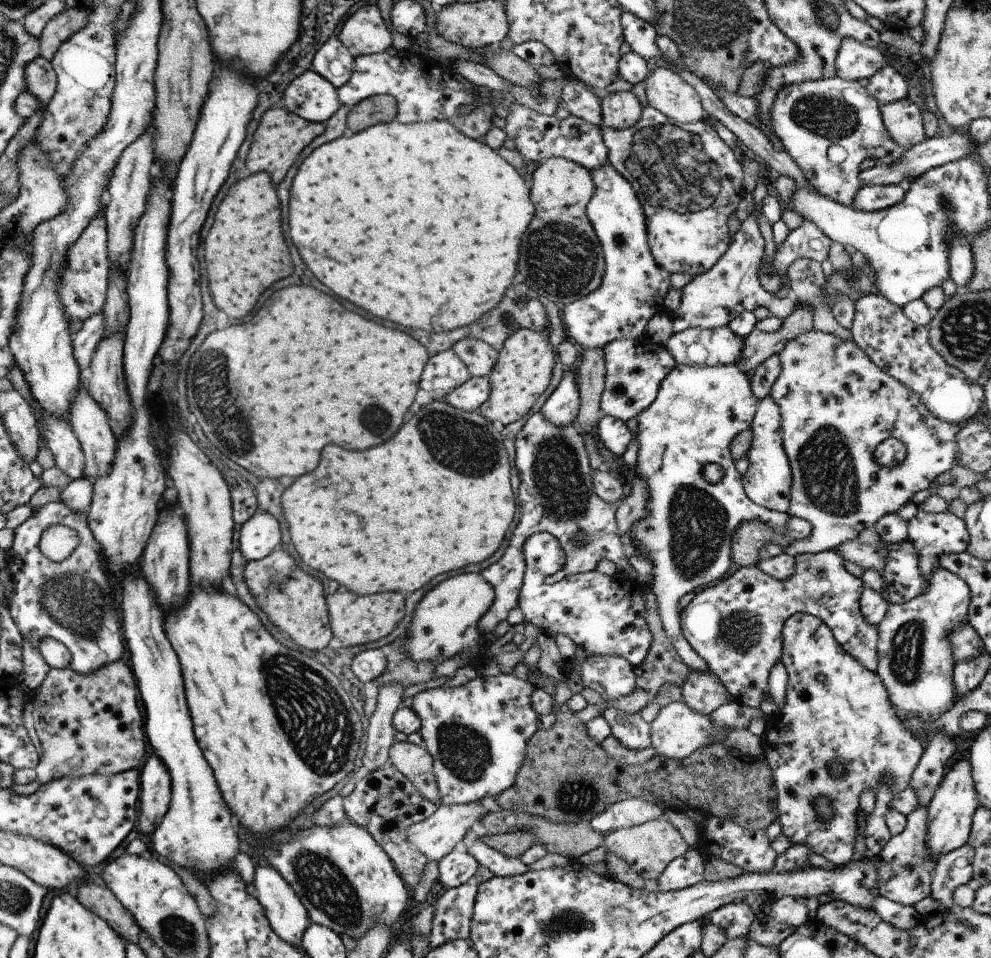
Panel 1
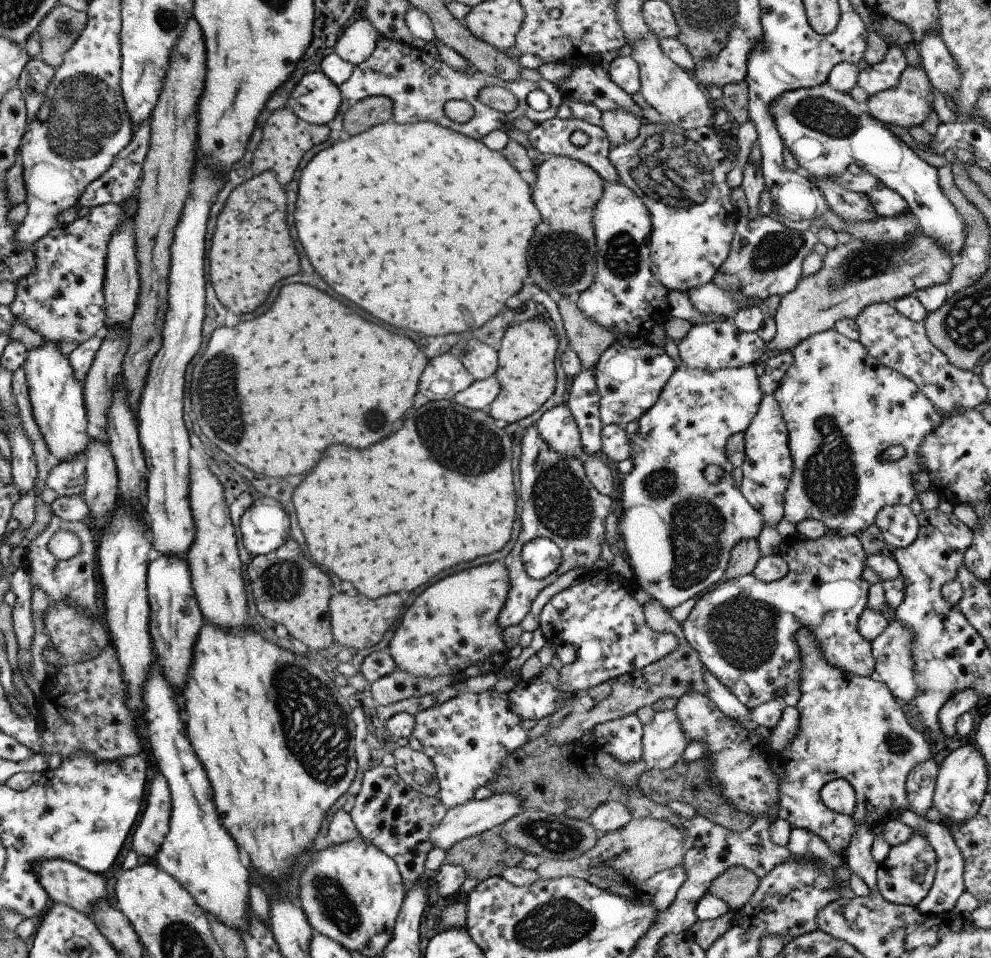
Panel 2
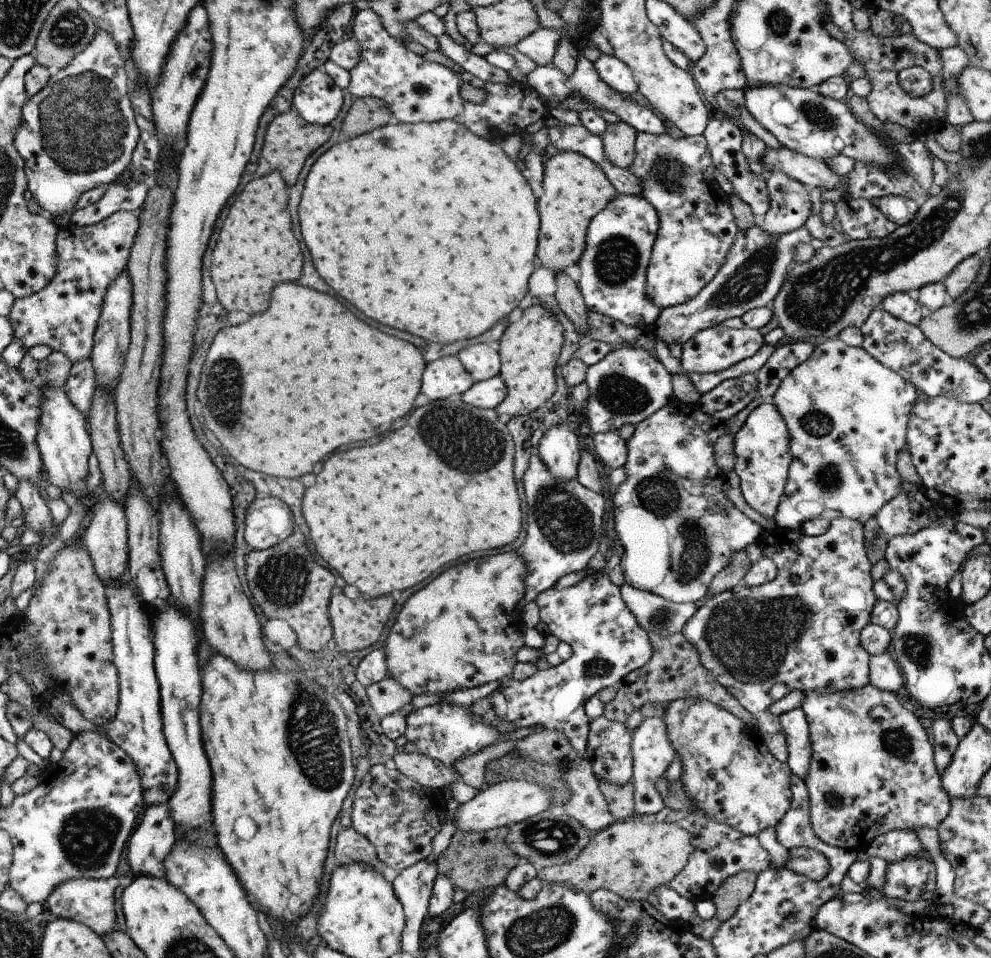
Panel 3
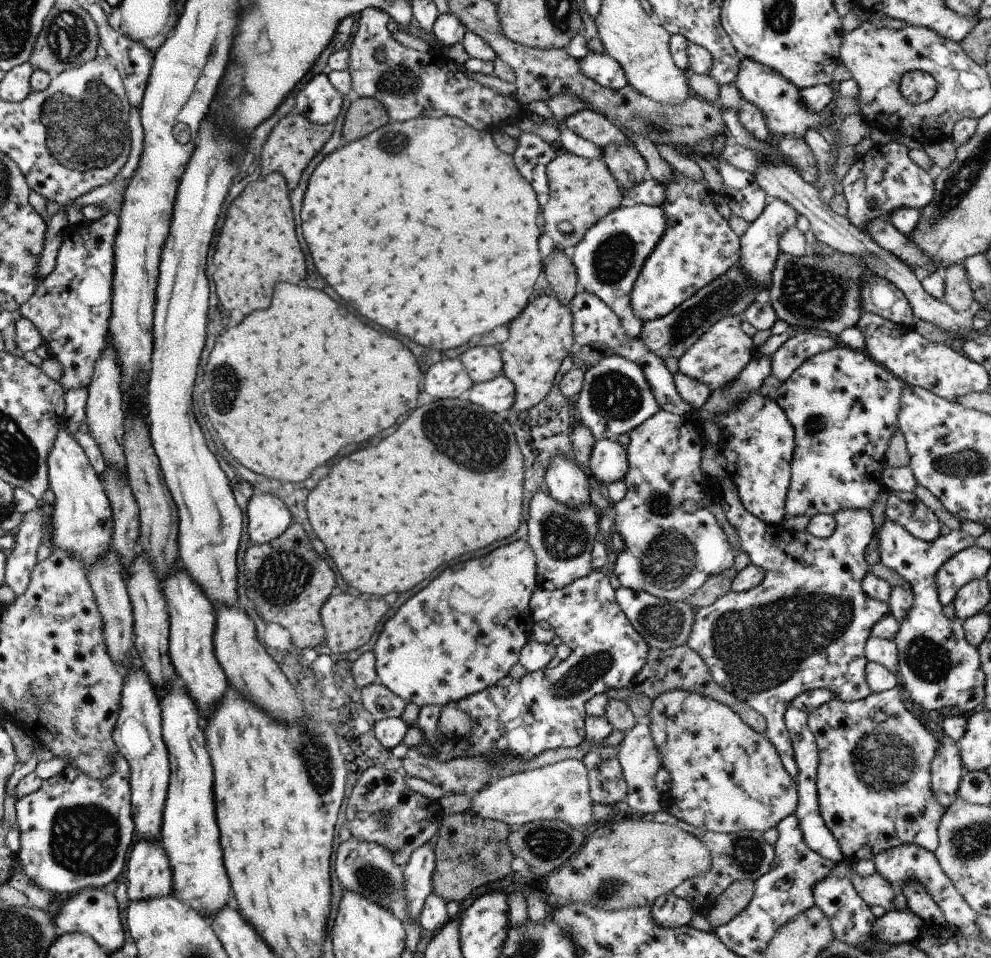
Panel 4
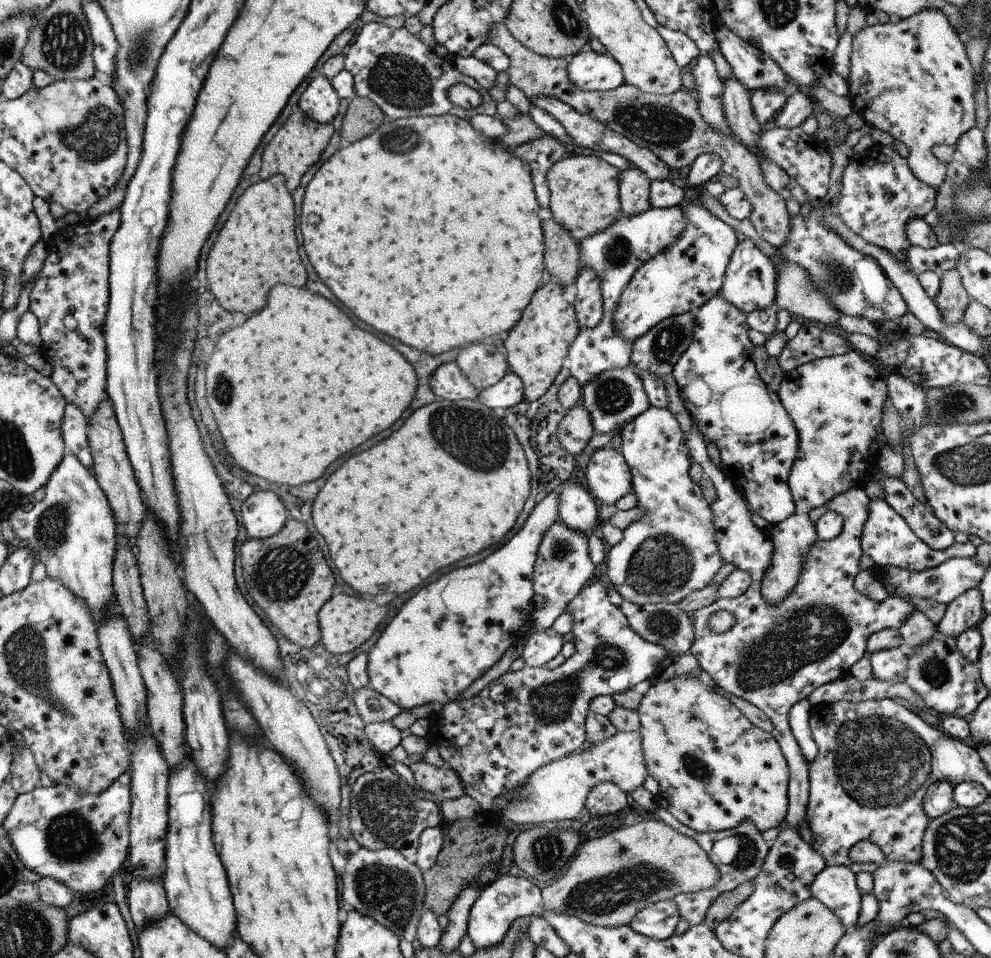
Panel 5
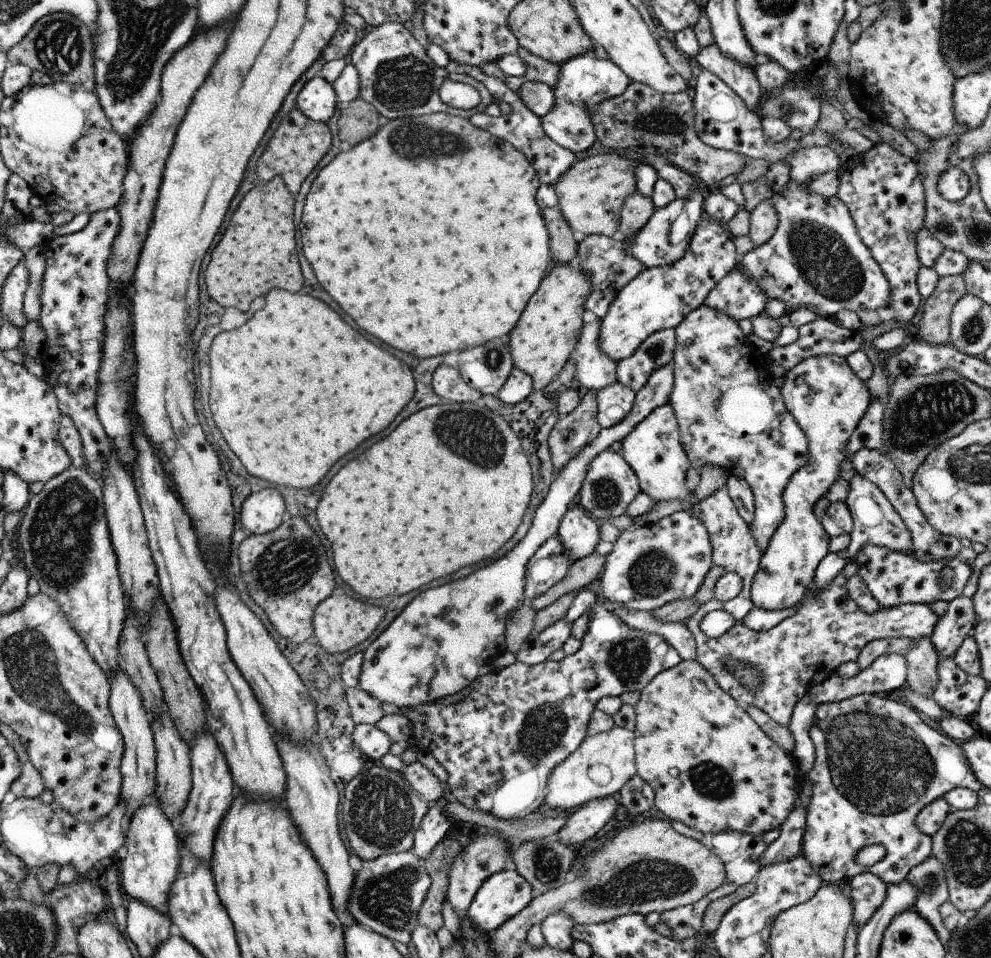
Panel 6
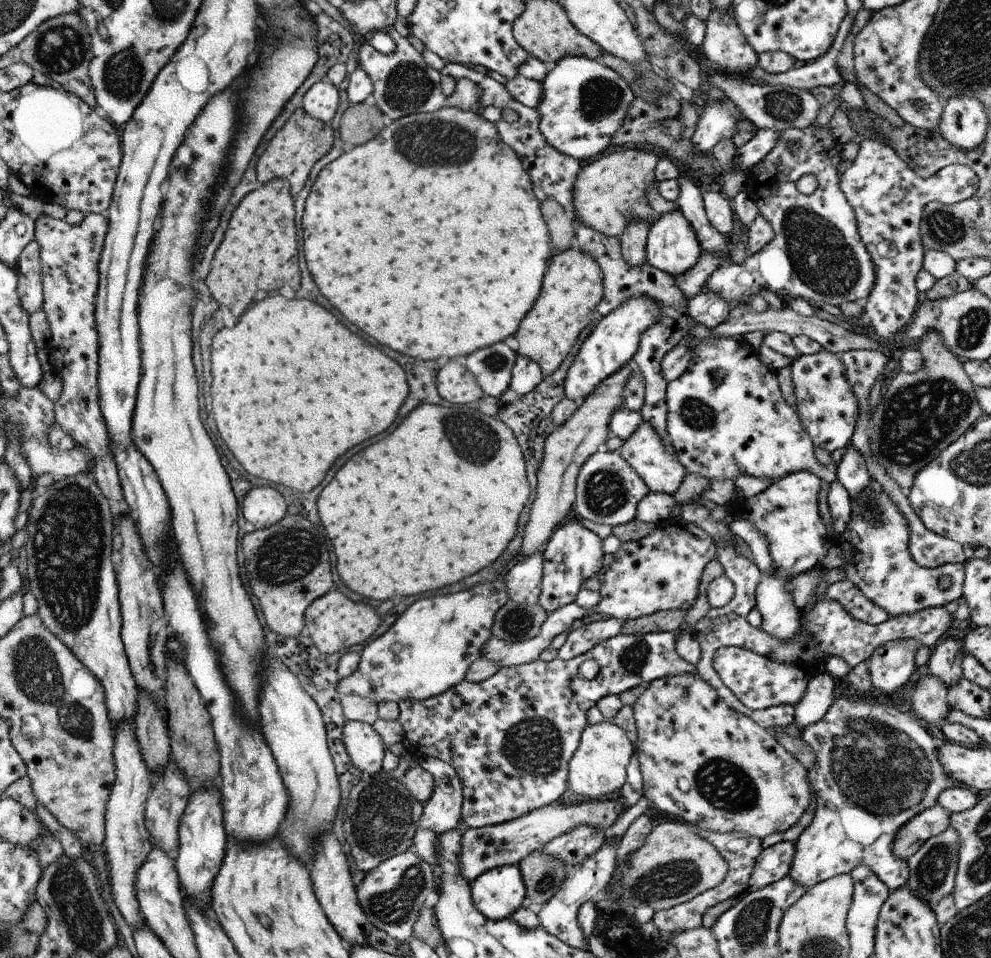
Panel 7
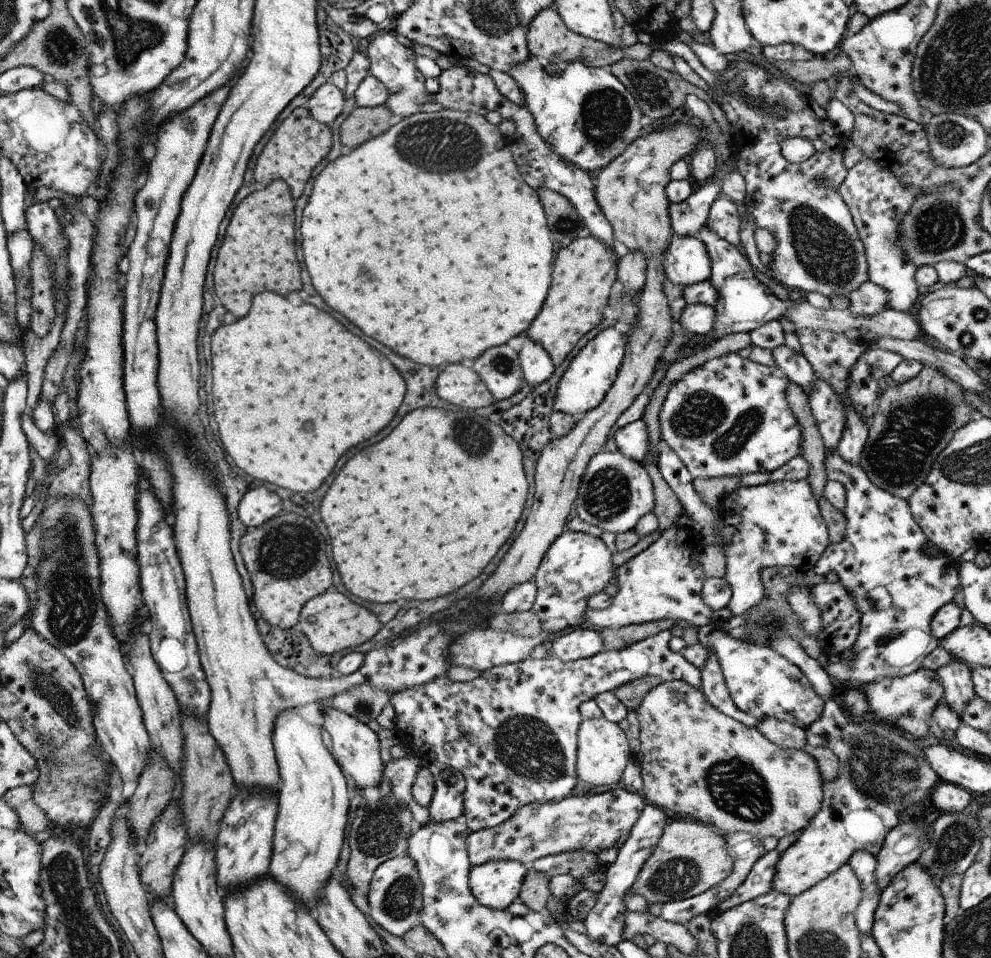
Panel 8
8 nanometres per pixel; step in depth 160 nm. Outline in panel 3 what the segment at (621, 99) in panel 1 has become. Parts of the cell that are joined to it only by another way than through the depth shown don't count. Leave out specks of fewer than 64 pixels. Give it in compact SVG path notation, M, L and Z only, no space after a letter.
M620 122L606 127L601 136L605 157L618 168L628 169L636 156L637 130L628 123Z

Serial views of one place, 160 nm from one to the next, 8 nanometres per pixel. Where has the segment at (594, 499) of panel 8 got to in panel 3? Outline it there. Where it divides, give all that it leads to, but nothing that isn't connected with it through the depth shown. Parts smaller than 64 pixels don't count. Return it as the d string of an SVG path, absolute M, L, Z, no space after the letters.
M618 432L598 433L592 437L594 452L600 457L600 462L608 468L617 469L627 463L627 442Z

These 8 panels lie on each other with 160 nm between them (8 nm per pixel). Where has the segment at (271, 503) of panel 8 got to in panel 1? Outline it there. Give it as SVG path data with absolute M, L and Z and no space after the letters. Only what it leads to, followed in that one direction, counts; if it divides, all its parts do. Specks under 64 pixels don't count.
M258 510L240 528L240 552L248 561L258 561L281 547L282 534L278 520Z

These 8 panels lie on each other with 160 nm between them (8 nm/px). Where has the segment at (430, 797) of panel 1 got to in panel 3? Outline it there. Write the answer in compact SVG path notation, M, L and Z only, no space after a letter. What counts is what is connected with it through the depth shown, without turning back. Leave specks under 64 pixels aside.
M409 748L393 756L397 769L404 776L431 789L442 789L446 785L460 779L456 769L445 765L442 761L435 761L423 753L410 752Z

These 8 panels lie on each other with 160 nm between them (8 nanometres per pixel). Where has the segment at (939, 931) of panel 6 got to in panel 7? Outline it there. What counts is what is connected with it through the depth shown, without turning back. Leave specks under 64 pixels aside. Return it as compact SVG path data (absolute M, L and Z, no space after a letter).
M949 825L938 836L926 840L907 862L909 867L907 887L914 892L914 896L924 900L934 911L944 898L953 894L958 867L958 832Z

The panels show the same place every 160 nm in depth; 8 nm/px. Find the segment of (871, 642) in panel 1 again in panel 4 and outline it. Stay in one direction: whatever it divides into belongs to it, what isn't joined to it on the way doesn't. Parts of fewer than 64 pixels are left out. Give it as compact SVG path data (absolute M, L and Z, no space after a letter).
M729 477L719 480L723 487L721 505L728 522L734 526L740 538L740 550L750 557L752 565L762 568L765 578L760 585L747 592L729 591L714 604L700 608L693 616L688 647L704 660L713 680L737 700L748 704L766 720L765 736L772 742L780 756L784 769L796 780L793 747L785 726L785 713L792 700L808 690L828 688L834 699L856 701L870 694L866 682L866 640L872 626L891 613L888 604L871 598L862 590L869 565L864 553L874 536L874 522L870 511L840 510L834 515L836 529L827 538L814 537L807 531L794 531L770 526L744 508L736 486Z

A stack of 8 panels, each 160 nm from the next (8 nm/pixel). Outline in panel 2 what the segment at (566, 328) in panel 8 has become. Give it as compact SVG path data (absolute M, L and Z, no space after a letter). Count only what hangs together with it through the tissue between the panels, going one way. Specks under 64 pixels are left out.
M544 314L532 320L512 326L502 340L498 354L498 369L495 376L502 386L502 391L495 403L486 411L503 424L527 419L534 412L545 409L554 393L557 382L554 372L554 358L558 350L558 338L554 330L544 322Z

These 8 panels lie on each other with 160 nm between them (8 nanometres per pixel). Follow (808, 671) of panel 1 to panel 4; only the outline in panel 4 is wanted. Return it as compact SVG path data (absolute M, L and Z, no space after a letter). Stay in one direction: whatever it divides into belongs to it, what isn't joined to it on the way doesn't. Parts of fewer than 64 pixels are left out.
M899 687L880 693L871 692L867 698L852 702L838 699L830 700L830 702L826 702L819 708L814 708L807 713L807 724L819 750L819 766L815 781L819 814L822 816L825 825L830 827L830 832L840 846L840 851L846 862L856 864L862 860L873 860L880 852L890 850L890 848L895 848L900 844L918 844L918 846L926 848L929 852L936 851L939 846L938 824L940 824L946 809L941 807L934 799L929 771L930 764L932 764L932 760L934 760L934 756L936 756L936 752L940 748L940 742L932 736L932 732L928 731L928 728L925 728L920 723L920 720L917 720L905 708Z

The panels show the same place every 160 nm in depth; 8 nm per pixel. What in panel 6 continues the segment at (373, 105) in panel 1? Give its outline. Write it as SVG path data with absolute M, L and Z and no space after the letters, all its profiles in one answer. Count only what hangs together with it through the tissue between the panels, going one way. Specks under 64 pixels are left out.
M360 96L349 102L347 109L341 110L336 121L340 141L348 141L355 146L366 139L373 137L381 127L379 112L370 102Z

